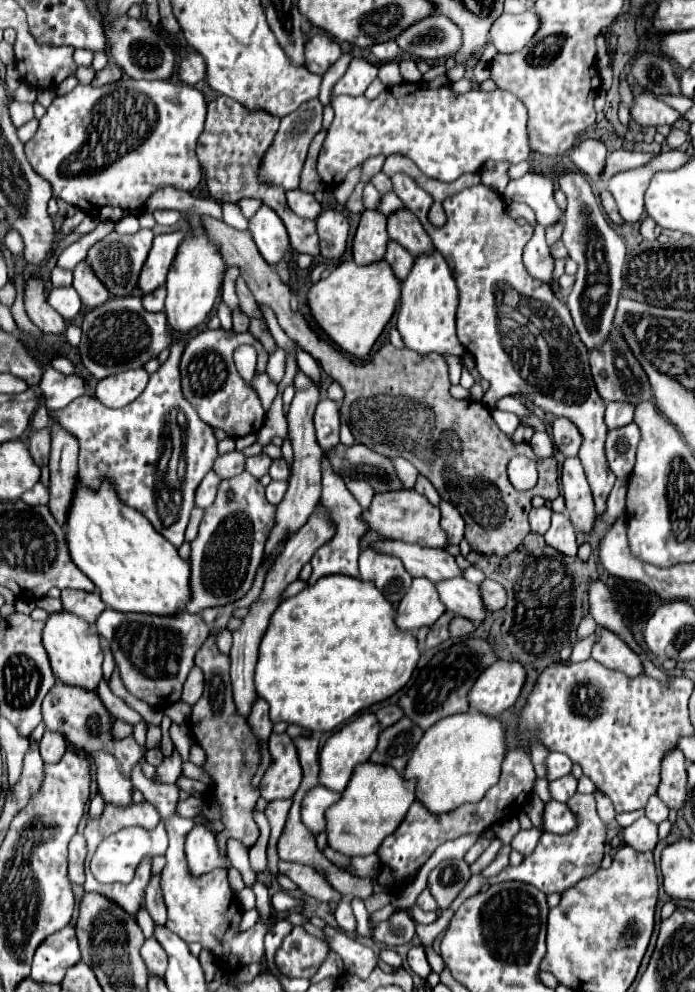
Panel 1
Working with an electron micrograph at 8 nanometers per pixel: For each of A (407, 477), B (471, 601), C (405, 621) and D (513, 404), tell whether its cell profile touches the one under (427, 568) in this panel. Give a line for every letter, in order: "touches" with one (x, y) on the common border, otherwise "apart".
A: apart
B: touches (448, 579)
C: touches (425, 577)
D: apart

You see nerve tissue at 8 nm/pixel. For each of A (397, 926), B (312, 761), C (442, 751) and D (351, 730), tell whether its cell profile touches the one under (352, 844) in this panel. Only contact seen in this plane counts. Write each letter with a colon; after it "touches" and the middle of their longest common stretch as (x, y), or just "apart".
A: apart
B: apart
C: touches (415, 781)
D: touches (351, 775)

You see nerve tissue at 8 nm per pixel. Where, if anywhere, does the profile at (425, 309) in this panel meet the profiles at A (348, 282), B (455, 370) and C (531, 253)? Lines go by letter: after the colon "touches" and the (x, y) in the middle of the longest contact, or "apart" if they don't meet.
A: touches (399, 298)
B: touches (452, 355)
C: apart

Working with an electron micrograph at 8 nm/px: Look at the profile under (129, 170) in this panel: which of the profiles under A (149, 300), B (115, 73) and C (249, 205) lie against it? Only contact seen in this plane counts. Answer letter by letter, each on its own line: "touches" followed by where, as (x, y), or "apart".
A: apart
B: touches (105, 84)
C: apart

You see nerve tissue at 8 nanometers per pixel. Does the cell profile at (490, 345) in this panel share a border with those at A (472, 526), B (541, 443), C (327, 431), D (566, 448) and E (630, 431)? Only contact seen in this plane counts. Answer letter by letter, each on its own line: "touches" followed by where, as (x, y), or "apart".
A: touches (486, 406)
B: apart
C: apart
D: touches (576, 426)
E: touches (606, 457)

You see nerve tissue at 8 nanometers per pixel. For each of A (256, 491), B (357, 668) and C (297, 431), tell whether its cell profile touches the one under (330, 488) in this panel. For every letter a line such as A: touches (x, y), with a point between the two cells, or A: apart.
A: apart
B: touches (334, 574)
C: touches (321, 477)

